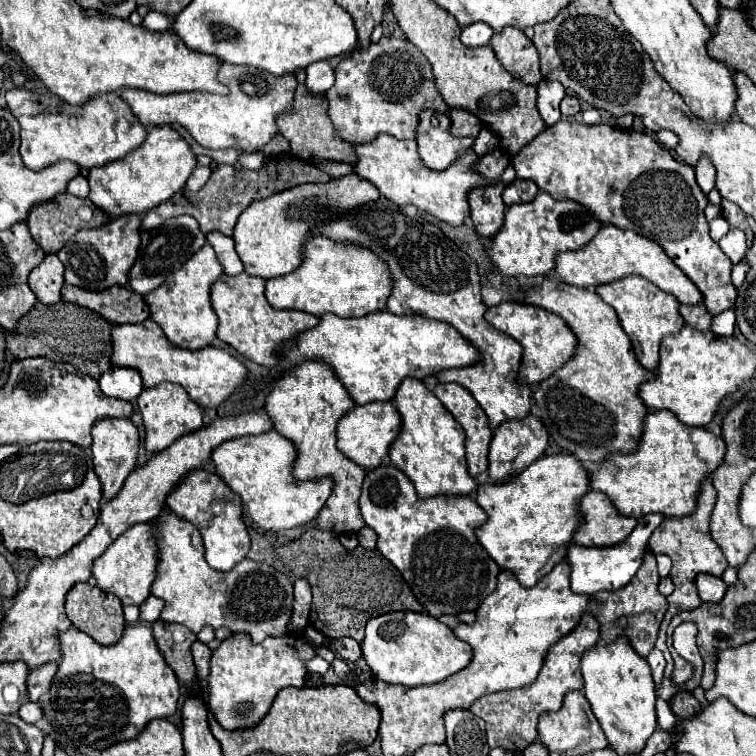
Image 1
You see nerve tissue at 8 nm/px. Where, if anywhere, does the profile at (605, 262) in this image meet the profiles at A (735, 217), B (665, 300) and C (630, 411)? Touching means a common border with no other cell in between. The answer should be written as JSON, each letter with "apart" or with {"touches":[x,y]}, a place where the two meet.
{"A":"apart","B":{"touches":[648,280]},"C":{"touches":[573,284]}}

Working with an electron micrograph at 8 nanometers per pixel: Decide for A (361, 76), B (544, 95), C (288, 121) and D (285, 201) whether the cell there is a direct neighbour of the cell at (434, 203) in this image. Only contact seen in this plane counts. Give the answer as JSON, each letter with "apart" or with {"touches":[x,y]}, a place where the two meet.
{"A":{"touches":[388,134]},"B":"apart","C":{"touches":[357,156]},"D":{"touches":[368,181]}}

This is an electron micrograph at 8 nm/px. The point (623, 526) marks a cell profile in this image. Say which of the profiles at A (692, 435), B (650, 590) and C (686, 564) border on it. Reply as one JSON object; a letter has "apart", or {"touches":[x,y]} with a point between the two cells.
{"A":{"touches":[614,504]},"B":"apart","C":"apart"}

